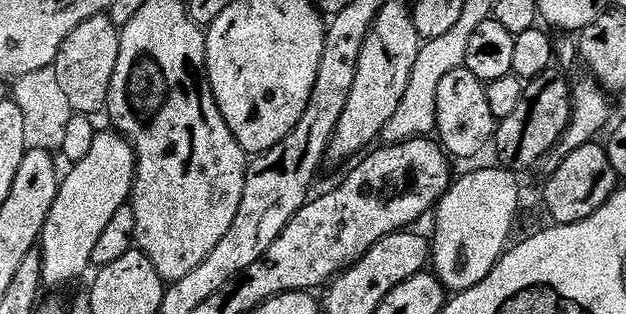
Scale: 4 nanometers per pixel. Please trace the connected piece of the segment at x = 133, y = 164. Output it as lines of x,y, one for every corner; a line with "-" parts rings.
104,130
98,131
95,142
91,142
91,150
87,153
87,158
83,158
78,164
72,165
68,170
69,173
64,173
63,179
60,181
59,187
57,189
57,197
55,202
51,206
51,214
47,218
45,223
45,229
41,235
39,241
39,251
41,254
41,278
46,285
49,284
53,288
57,288
60,284
69,284
72,280
77,280
85,271
90,271
93,259
91,258
91,253
95,251
95,245
99,242
99,234
103,234
103,229
111,222
111,214
115,214
115,210
126,207
130,203
133,194
133,181
137,179
137,153
132,144
121,135
120,132
116,130
108,130
109,132
104,132

